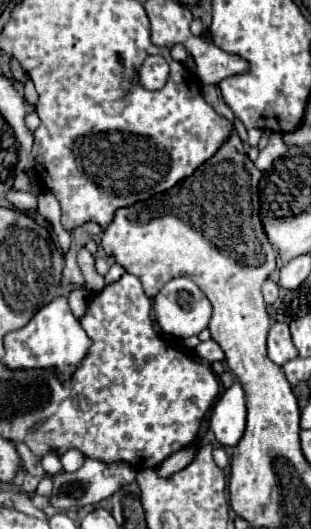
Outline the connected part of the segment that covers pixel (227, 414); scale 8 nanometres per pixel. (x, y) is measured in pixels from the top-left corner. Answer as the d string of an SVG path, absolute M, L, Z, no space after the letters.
M239 382L223 390L211 410L211 430L223 446L235 446L245 432L245 392Z

